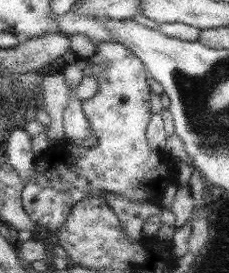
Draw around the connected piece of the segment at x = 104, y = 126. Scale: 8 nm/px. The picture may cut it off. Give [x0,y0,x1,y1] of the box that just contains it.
[22,41,178,233]

